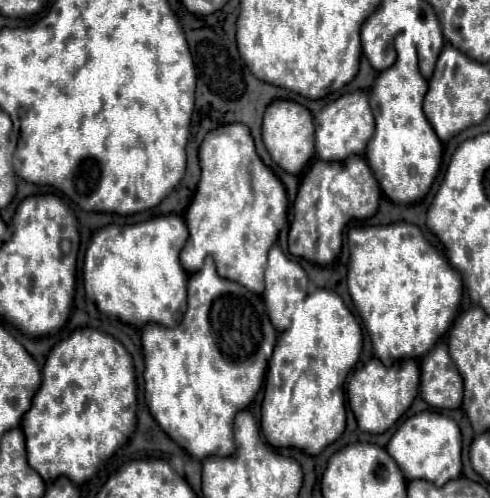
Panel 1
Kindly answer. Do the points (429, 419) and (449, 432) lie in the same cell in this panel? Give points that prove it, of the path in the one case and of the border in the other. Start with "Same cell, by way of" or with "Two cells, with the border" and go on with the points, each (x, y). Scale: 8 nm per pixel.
Same cell, by way of (438, 428)

